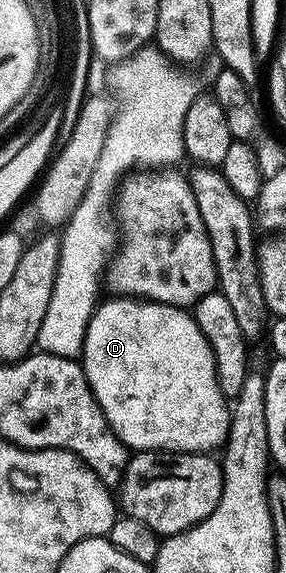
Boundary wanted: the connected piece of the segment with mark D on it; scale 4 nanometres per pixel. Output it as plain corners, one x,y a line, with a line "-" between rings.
142,297
111,298
115,299
105,300
106,298
104,298
96,306
94,313
91,314
91,320
83,338
81,362
87,383
95,395
95,399
101,405
101,409
109,421
109,425
113,429
113,433
126,447
135,451
174,451
176,453
193,451
196,453
211,453
214,452
214,447
222,448
225,443
226,433
230,428
229,403
222,389
219,388
213,349
209,345
205,333
201,333
194,314
182,307
171,307
168,303
153,303

